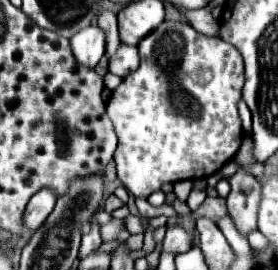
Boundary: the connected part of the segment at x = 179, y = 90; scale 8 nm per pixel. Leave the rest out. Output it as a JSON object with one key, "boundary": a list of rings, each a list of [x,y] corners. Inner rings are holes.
{"boundary":[[[163,21],[139,45],[141,65],[113,91],[107,113],[115,125],[119,145],[115,151],[117,175],[135,197],[149,197],[165,183],[183,179],[205,179],[217,173],[237,153],[243,127],[237,111],[243,89],[243,59],[239,51],[219,37],[199,35],[189,23]]]}

